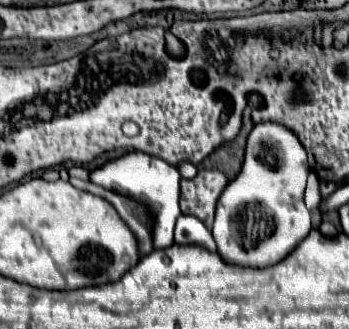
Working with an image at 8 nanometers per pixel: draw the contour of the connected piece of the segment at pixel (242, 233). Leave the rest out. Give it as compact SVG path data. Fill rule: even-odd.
M277 123L255 125L247 139L243 169L217 203L211 231L221 259L255 269L283 261L311 231L311 217L303 203L307 175L307 153L289 129Z

